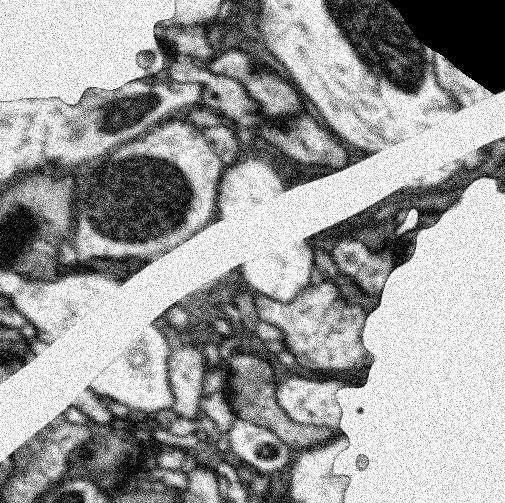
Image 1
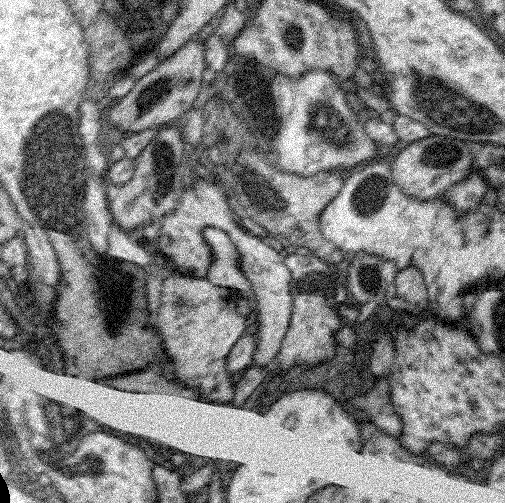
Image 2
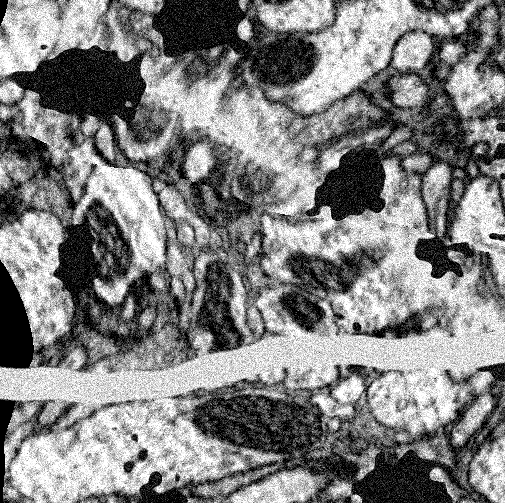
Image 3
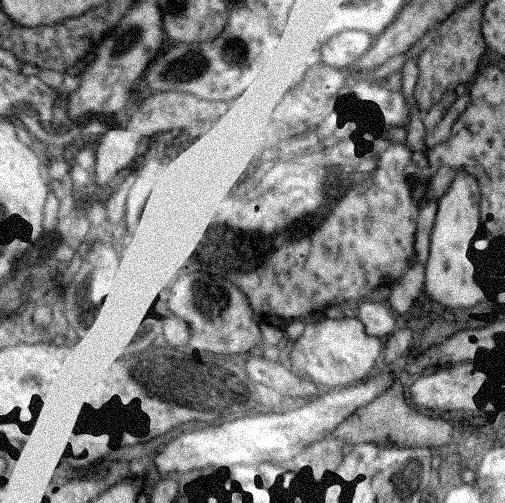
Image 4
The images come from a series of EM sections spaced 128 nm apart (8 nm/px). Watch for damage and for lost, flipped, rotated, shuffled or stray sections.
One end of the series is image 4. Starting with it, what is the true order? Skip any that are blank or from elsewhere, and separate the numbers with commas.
4, 3, 2, 1

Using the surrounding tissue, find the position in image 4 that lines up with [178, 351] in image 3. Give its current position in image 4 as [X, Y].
[58, 316]

